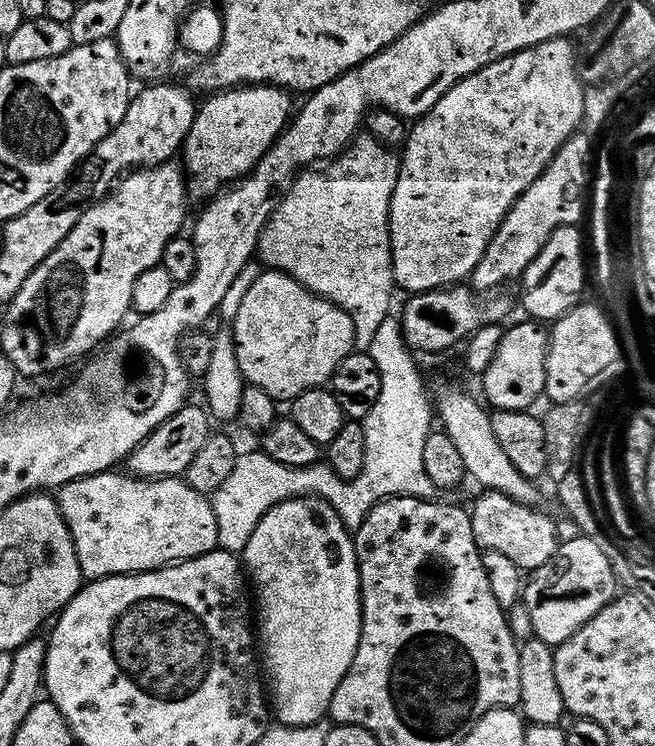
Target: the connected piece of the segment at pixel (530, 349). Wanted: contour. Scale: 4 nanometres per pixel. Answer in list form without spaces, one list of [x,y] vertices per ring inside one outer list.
[[[527,323],[520,324],[509,332],[507,329],[501,335],[496,356],[482,374],[485,396],[483,399],[496,412],[523,412],[531,409],[531,404],[545,395],[549,345],[546,343],[545,333],[540,333],[535,328],[535,323]]]

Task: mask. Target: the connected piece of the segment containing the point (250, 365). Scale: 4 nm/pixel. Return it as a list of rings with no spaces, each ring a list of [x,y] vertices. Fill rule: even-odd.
[[[268,270],[260,274],[246,294],[234,323],[234,353],[239,360],[243,379],[251,387],[262,389],[277,402],[291,402],[306,390],[325,387],[338,366],[357,347],[356,324],[351,315],[339,303],[336,305],[328,300],[319,300],[314,293],[304,289],[307,287],[295,275],[288,275],[292,274],[284,270]]]

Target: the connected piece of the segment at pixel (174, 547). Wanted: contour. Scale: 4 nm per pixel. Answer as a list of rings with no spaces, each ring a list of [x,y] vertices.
[[[109,470],[63,487],[58,495],[60,512],[68,524],[85,577],[155,572],[217,551],[220,531],[213,501],[199,496],[183,479],[142,480],[120,470]]]

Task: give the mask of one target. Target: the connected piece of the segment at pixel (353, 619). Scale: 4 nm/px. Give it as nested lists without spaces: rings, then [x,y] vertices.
[[[293,498],[277,504],[265,516],[264,521],[254,530],[250,542],[242,553],[243,563],[250,573],[250,584],[256,587],[256,600],[260,603],[260,624],[258,620],[258,644],[262,649],[262,664],[266,669],[266,680],[270,685],[270,692],[276,695],[274,700],[274,716],[281,725],[289,730],[308,730],[319,722],[323,716],[327,717],[332,710],[332,699],[338,686],[346,678],[350,666],[356,657],[360,645],[360,626],[362,623],[362,609],[360,606],[360,567],[356,561],[356,546],[349,529],[340,520],[340,514],[331,504],[320,498]]]

